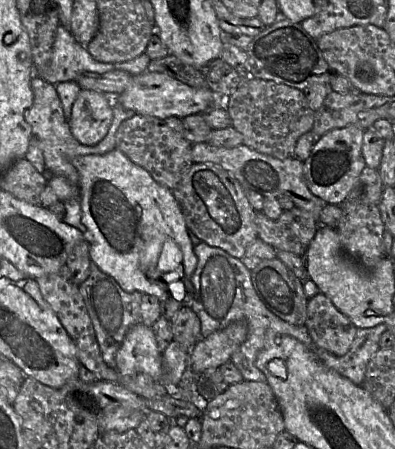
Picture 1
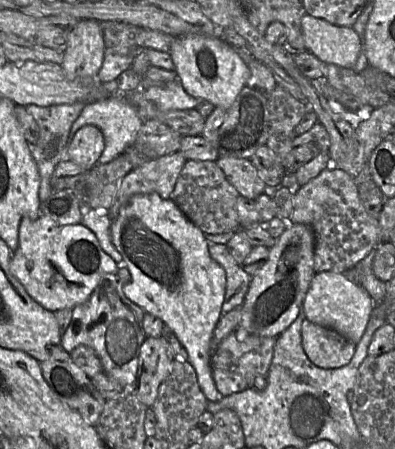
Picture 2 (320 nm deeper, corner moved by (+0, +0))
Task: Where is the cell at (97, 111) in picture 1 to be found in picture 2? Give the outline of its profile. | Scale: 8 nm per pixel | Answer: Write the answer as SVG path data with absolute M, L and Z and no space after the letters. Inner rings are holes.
M93 125L81 127L69 141L68 159L89 171L99 163L105 142L101 130Z

